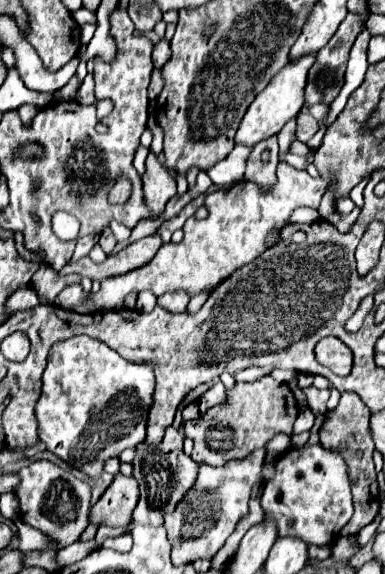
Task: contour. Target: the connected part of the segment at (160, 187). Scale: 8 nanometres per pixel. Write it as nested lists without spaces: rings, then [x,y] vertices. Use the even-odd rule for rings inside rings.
[[[149,152],[147,162],[145,162],[145,174],[143,178],[143,190],[145,190],[145,200],[147,206],[155,216],[161,216],[165,210],[165,204],[177,194],[177,184],[171,172],[161,166],[157,156]]]

